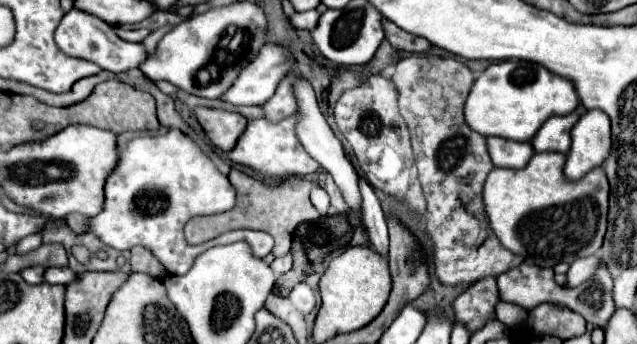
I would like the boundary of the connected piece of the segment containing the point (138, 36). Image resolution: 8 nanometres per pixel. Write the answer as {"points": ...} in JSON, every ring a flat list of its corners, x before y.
{"points":[[116,28,116,34,122,38,122,40,126,40,126,42,142,42,148,34,150,34,150,30,124,30,124,28]]}

